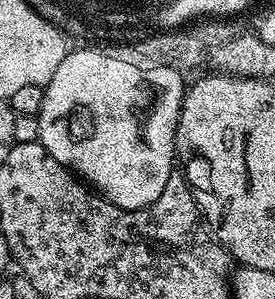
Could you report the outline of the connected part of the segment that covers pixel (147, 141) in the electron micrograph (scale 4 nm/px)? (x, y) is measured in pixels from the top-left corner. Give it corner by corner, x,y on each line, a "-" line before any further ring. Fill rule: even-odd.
97,47
74,48
59,63
59,71
51,75
49,82
43,86
43,107
37,114
36,119
39,123
39,140
51,156
60,165
72,171
82,182
88,183
96,192
121,209
148,209
163,195
163,187
167,187
167,179
175,171
175,146
177,143
177,124
179,123
179,111
181,110
181,100
185,98
187,81
184,81
182,70
172,69
171,67
151,67
147,72
139,65
134,65
132,60
121,58
121,55
114,55
112,52
100,53

